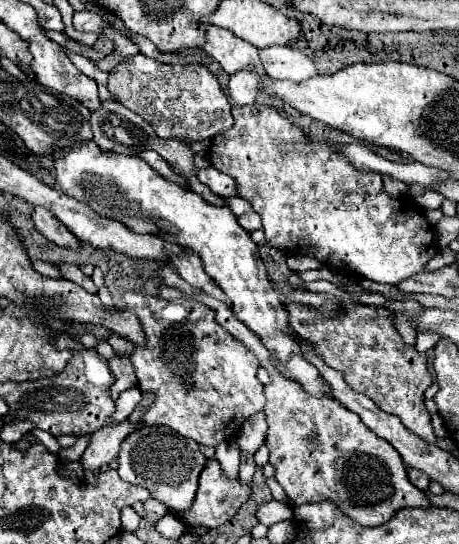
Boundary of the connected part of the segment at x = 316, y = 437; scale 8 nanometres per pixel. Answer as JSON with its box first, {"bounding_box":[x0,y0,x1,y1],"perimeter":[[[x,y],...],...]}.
{"bounding_box":[157,266,433,526],"perimeter":[[[161,266],[157,270],[157,278],[165,286],[181,290],[185,298],[195,298],[213,308],[219,324],[231,332],[231,336],[237,336],[237,340],[249,348],[269,372],[271,382],[265,384],[265,414],[269,424],[265,444],[271,452],[269,462],[275,468],[275,478],[287,492],[293,506],[329,500],[361,526],[381,526],[403,508],[433,508],[427,494],[409,482],[399,452],[387,440],[375,436],[365,424],[361,424],[361,418],[355,412],[347,410],[331,396],[311,396],[299,382],[285,378],[275,364],[271,364],[271,352],[267,352],[263,342],[259,342],[259,338],[231,312],[225,302],[185,284],[171,266]]]}

